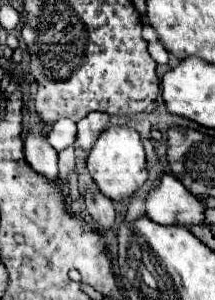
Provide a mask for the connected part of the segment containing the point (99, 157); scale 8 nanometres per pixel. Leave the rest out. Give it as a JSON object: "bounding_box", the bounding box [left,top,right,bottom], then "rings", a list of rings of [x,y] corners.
{"bounding_box":[88,125,148,201],"rings":[[[114,125],[104,129],[88,155],[88,171],[94,177],[98,189],[114,201],[128,199],[132,193],[136,193],[148,179],[146,155],[138,131],[126,125]]]}

